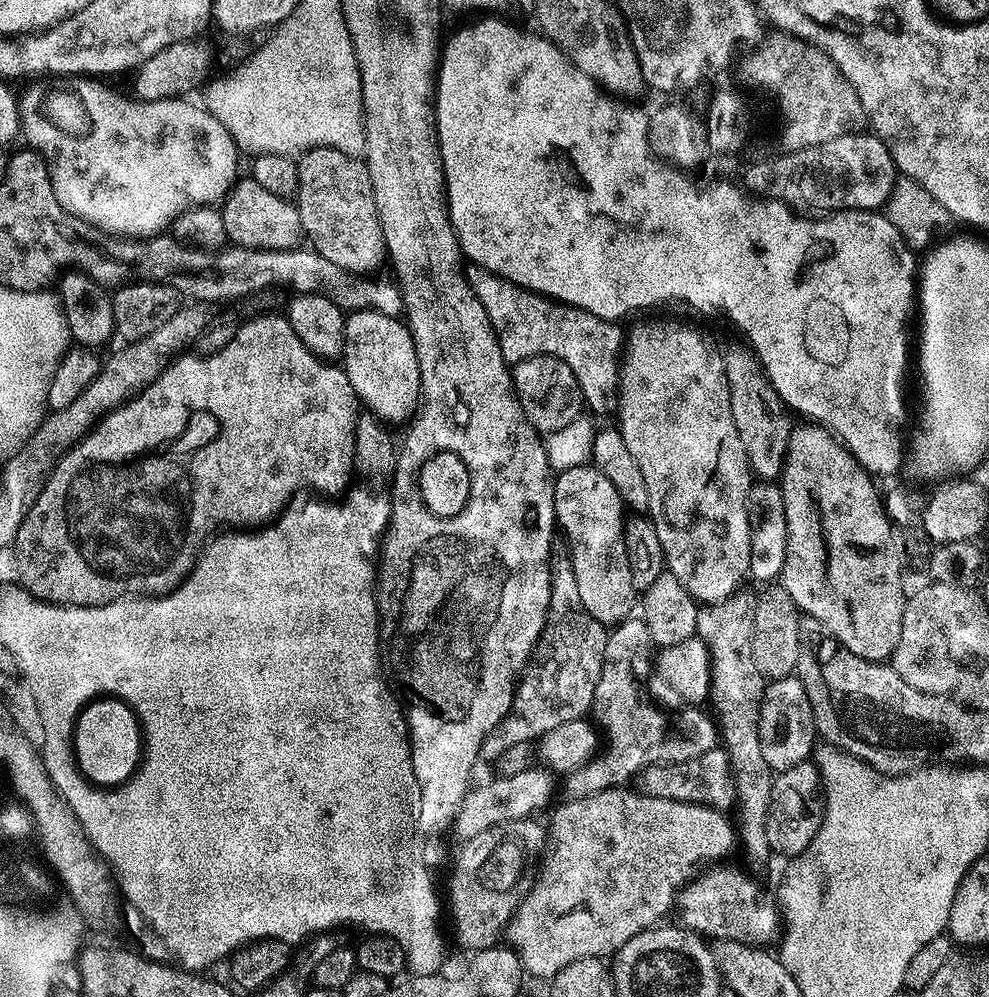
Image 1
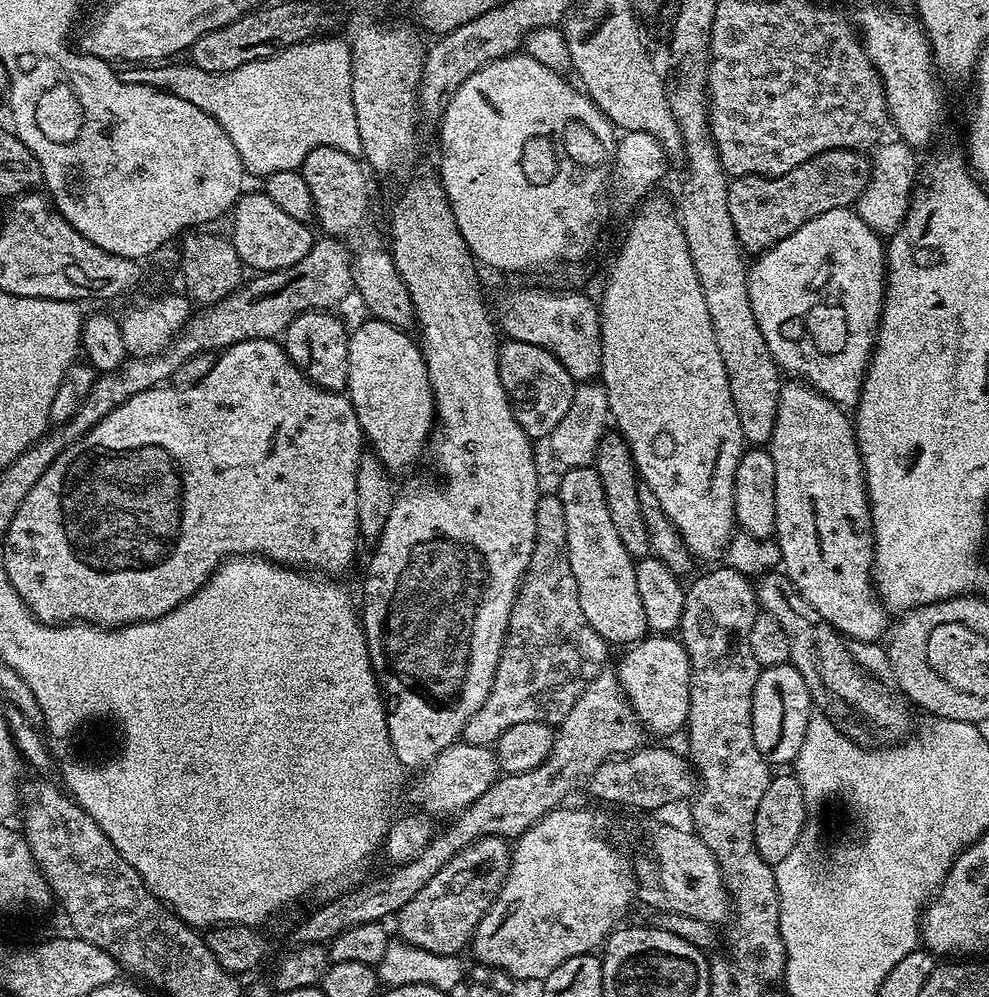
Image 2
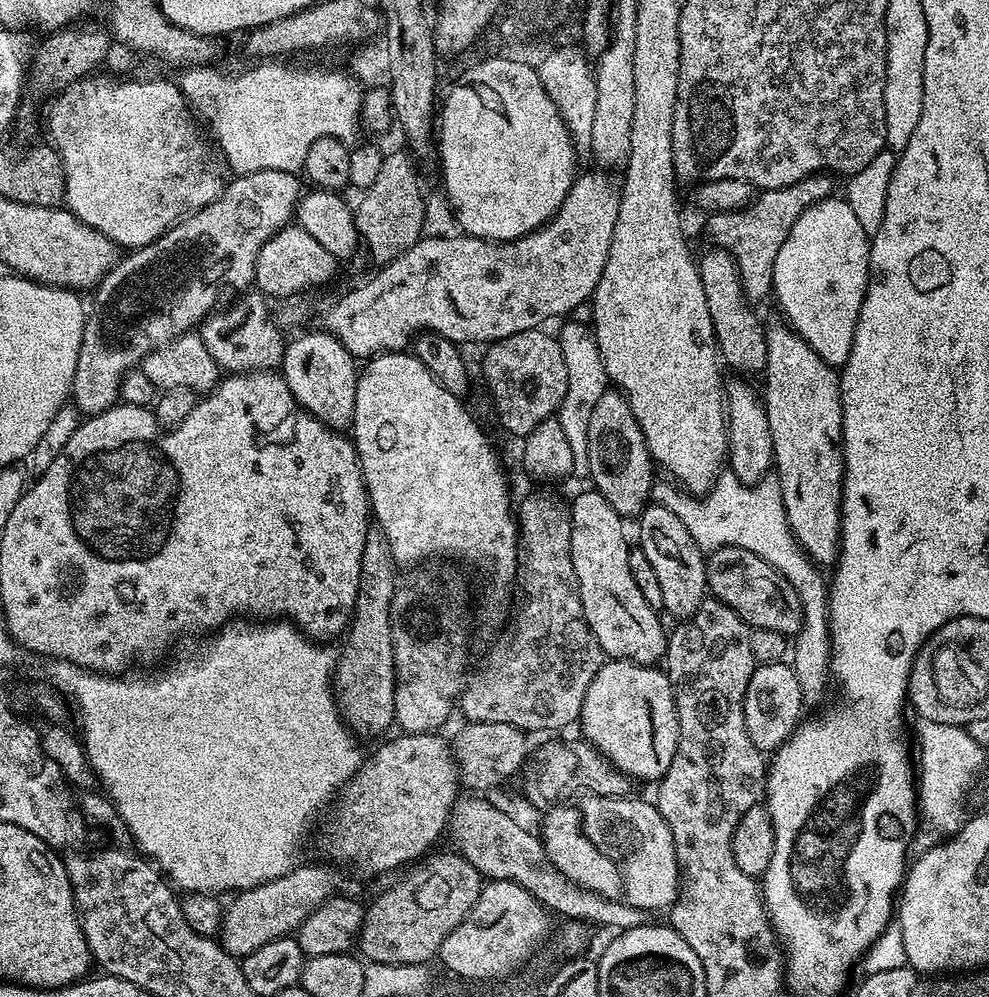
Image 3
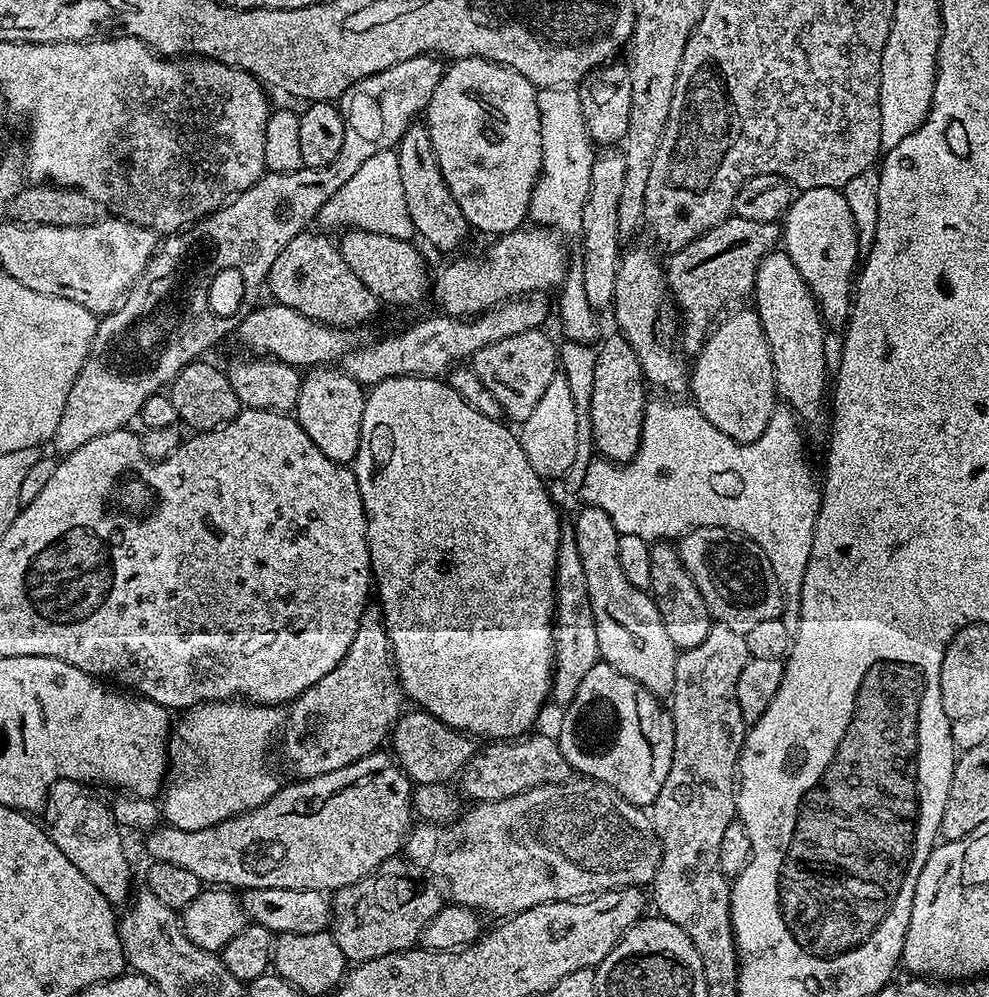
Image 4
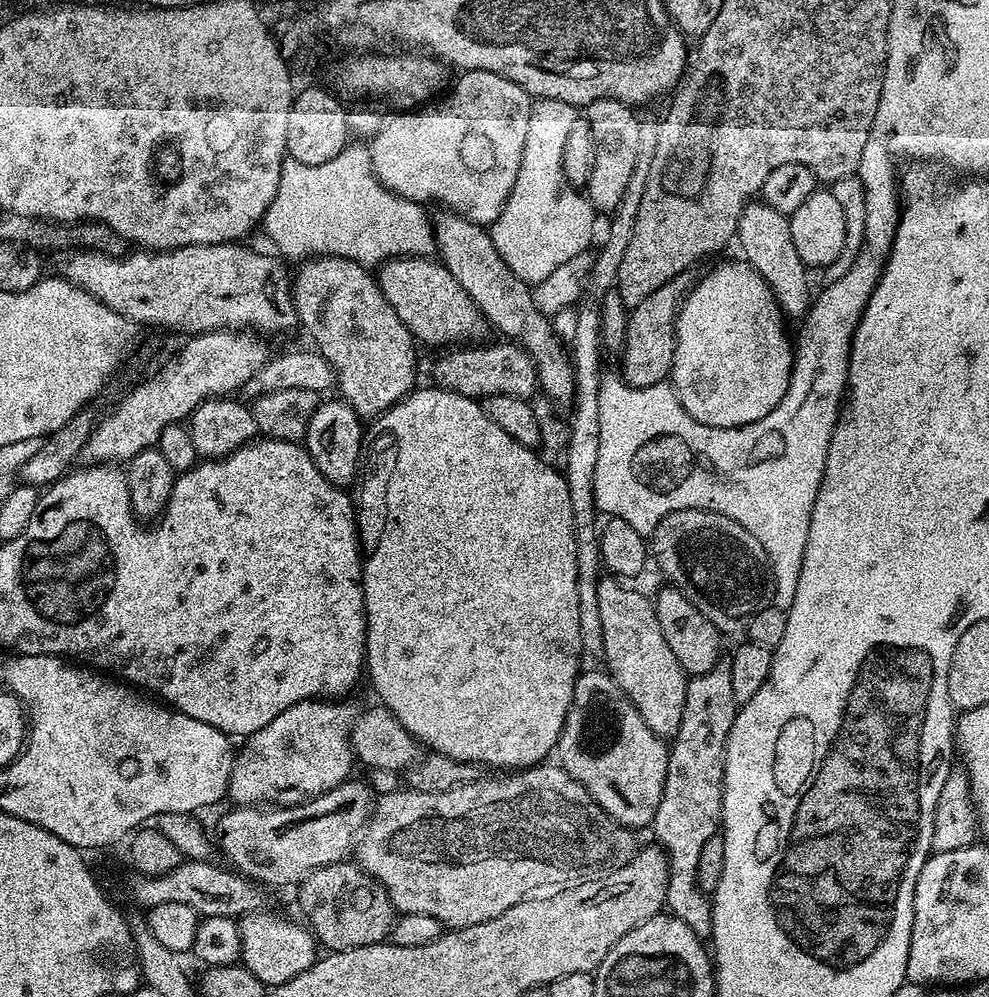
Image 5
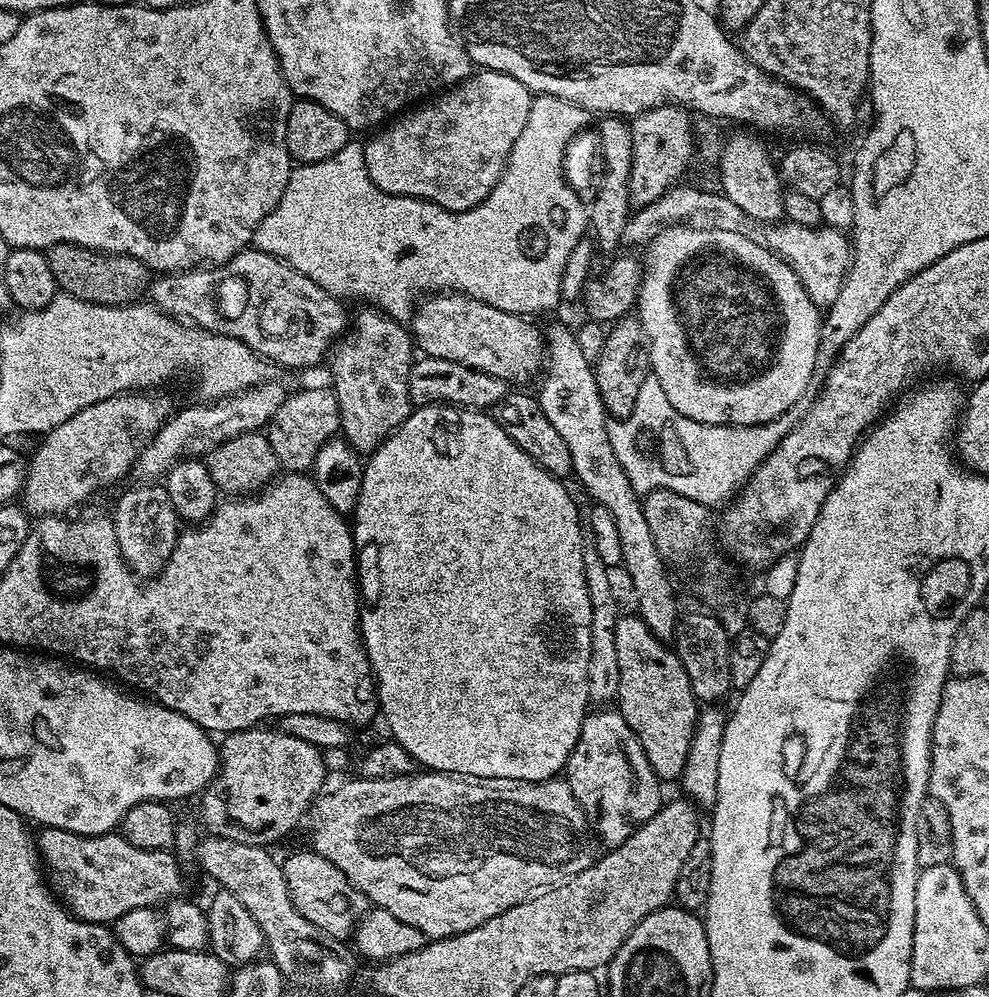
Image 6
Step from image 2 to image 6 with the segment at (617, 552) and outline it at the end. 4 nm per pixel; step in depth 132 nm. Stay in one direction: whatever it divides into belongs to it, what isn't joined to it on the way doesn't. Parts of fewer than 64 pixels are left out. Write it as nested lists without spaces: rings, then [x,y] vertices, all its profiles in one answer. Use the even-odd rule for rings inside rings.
[[[638,614],[621,615],[618,626],[614,626],[614,643],[618,649],[618,710],[622,718],[626,718],[626,726],[630,726],[630,730],[634,730],[639,738],[654,774],[664,782],[679,781],[686,766],[686,754],[690,754],[690,738],[694,734],[698,711],[696,695],[694,690],[690,690],[690,678],[686,678],[686,670],[675,651],[665,641],[650,634],[650,626],[646,626]]]

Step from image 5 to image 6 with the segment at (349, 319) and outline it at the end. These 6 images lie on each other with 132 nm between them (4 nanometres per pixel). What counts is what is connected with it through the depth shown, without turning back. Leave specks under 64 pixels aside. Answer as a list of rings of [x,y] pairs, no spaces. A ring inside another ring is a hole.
[[[375,306],[361,307],[351,330],[336,341],[331,353],[332,393],[338,398],[340,432],[358,453],[371,454],[414,410],[408,383],[414,363],[411,331]]]

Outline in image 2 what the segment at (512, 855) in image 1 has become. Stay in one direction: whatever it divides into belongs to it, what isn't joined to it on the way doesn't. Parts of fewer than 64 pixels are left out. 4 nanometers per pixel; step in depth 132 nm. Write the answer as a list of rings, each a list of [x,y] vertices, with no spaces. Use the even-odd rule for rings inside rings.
[[[487,836],[466,846],[450,862],[402,906],[394,923],[400,931],[399,939],[413,944],[432,954],[455,956],[463,953],[471,945],[472,936],[482,918],[496,901],[500,887],[508,877],[508,868],[512,865],[510,844],[503,836]]]

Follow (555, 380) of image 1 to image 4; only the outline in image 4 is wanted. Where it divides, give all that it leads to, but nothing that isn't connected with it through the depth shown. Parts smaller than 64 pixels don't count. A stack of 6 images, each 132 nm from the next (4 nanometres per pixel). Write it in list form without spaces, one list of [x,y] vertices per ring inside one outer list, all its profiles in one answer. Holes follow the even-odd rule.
[[[540,328],[526,330],[524,333],[514,334],[513,337],[502,339],[502,341],[491,342],[490,345],[482,347],[470,359],[470,366],[482,378],[486,390],[498,398],[498,402],[504,408],[509,421],[521,422],[530,417],[534,406],[541,401],[542,394],[546,391],[551,378],[558,371],[558,344],[547,336],[546,331]]]

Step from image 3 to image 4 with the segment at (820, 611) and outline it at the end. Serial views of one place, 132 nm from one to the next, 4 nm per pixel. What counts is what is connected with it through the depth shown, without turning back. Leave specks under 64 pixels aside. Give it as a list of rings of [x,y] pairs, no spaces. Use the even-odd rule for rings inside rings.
[[[652,398],[647,401],[644,412],[644,429],[641,432],[641,442],[634,459],[629,460],[627,464],[613,464],[612,461],[603,458],[590,459],[589,466],[586,469],[586,476],[582,481],[582,486],[578,493],[579,499],[584,499],[583,503],[589,508],[597,508],[598,510],[602,510],[602,514],[610,514],[610,522],[614,522],[614,526],[621,536],[638,534],[638,538],[649,542],[668,542],[673,538],[683,536],[684,533],[695,528],[718,526],[719,528],[729,528],[735,532],[740,532],[746,538],[758,542],[758,546],[762,546],[766,558],[772,563],[774,578],[778,578],[778,586],[784,595],[788,629],[795,634],[799,628],[799,623],[802,622],[802,578],[806,578],[806,562],[810,562],[810,546],[814,542],[814,526],[818,518],[818,510],[820,509],[821,493],[817,477],[816,480],[812,477],[812,468],[808,465],[807,454],[804,453],[804,436],[800,433],[800,428],[802,429],[801,421],[798,419],[796,413],[787,407],[777,407],[766,426],[766,430],[762,434],[762,438],[758,438],[749,444],[739,444],[738,442],[734,442],[734,438],[722,434],[722,430],[718,430],[718,426],[710,423],[699,412],[695,403],[687,402],[688,404],[679,404],[676,401],[679,399],[664,399],[668,400],[654,400]]]

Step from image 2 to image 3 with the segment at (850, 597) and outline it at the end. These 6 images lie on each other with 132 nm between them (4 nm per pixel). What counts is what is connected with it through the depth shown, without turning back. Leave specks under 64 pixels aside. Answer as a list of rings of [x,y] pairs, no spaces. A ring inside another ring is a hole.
[[[779,322],[767,329],[766,366],[762,373],[762,399],[774,442],[774,472],[786,506],[787,518],[796,540],[817,565],[835,565],[840,555],[840,503],[844,498],[844,439],[842,402],[837,369],[828,364],[802,337]]]

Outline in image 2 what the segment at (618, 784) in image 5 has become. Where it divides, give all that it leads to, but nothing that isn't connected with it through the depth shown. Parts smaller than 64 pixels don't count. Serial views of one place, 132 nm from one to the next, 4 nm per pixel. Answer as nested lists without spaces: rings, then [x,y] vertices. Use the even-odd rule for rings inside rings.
[[[649,634],[645,636],[643,640],[631,645],[625,652],[628,653],[625,654],[620,664],[618,663],[618,679],[623,695],[625,697],[628,695],[628,697],[626,697],[627,703],[630,705],[632,711],[636,713],[637,721],[639,721],[643,727],[645,724],[656,736],[672,736],[679,728],[681,731],[688,722],[688,711],[690,710],[690,674],[692,673],[690,670],[690,658],[686,654],[684,643],[672,634]]]

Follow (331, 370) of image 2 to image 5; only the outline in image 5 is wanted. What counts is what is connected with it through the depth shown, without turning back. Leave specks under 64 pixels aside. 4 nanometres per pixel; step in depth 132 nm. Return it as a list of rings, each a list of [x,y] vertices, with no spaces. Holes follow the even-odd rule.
[[[333,398],[325,404],[324,401],[317,403],[314,414],[308,419],[308,429],[302,444],[308,449],[314,466],[322,470],[322,478],[347,489],[348,484],[355,485],[358,480],[362,467],[362,449],[365,445],[364,434],[361,417],[357,416],[356,411],[346,401]]]

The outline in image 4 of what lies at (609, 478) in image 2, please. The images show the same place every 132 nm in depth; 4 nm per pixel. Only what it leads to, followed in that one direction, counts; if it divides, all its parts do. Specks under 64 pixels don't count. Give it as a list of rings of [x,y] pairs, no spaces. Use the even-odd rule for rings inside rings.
[[[614,332],[610,335],[612,336],[606,336],[599,343],[596,350],[589,418],[595,451],[613,464],[627,464],[636,456],[641,442],[648,394],[644,372],[633,347],[620,333]]]

